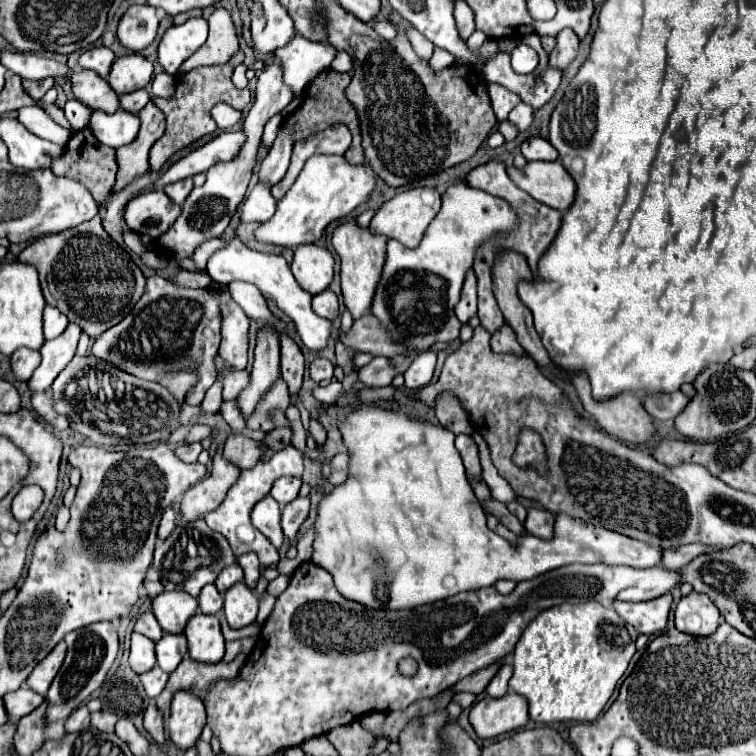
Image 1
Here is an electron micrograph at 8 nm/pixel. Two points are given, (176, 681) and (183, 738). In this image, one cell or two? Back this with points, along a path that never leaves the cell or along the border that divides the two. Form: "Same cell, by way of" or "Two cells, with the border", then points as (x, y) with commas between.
Two cells, with the border (167, 735), (169, 732), (169, 719), (171, 717), (171, 701), (174, 694), (184, 689), (202, 698)

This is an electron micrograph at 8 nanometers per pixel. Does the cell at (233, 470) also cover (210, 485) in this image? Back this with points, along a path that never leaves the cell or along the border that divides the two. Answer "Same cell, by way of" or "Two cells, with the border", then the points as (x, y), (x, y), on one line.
Same cell, by way of (222, 482)

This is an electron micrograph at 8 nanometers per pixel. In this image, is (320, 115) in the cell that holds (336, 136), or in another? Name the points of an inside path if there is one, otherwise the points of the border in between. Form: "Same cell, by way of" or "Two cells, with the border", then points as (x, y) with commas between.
Two cells, with the border (296, 142), (309, 138), (311, 135), (323, 132), (325, 129), (331, 128), (332, 126), (338, 124), (345, 124), (350, 131)

